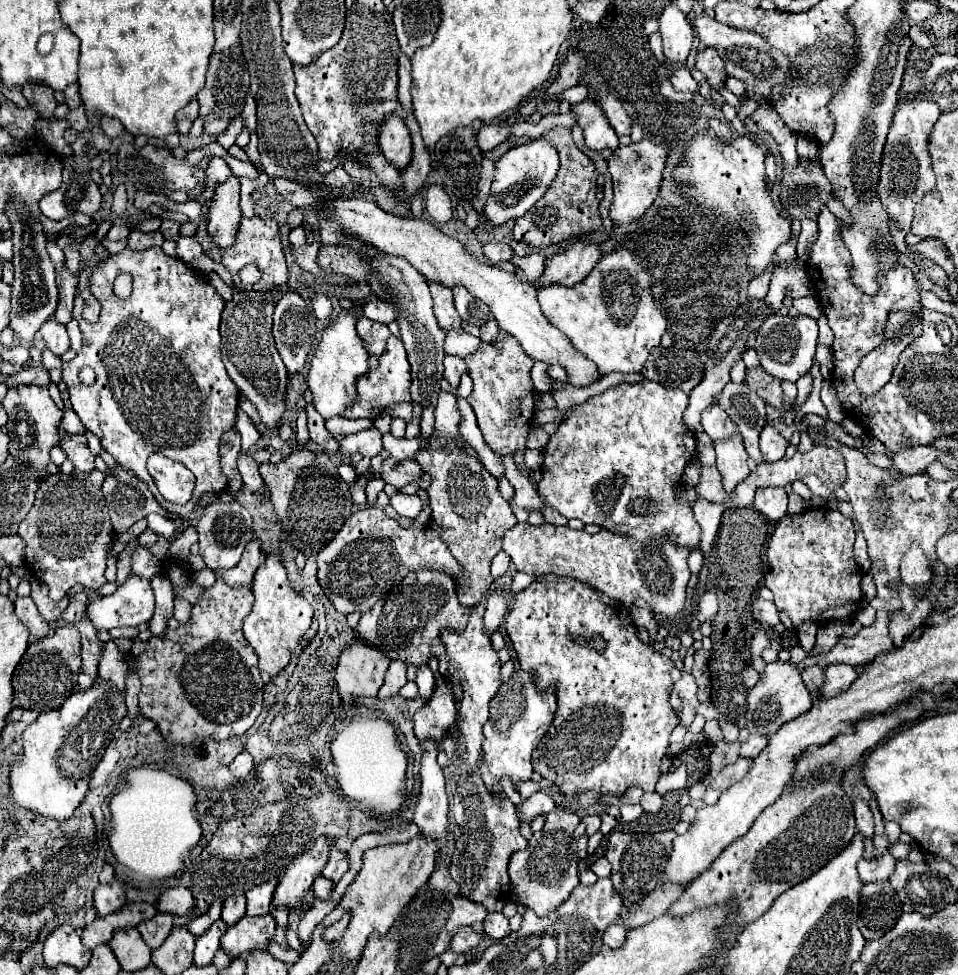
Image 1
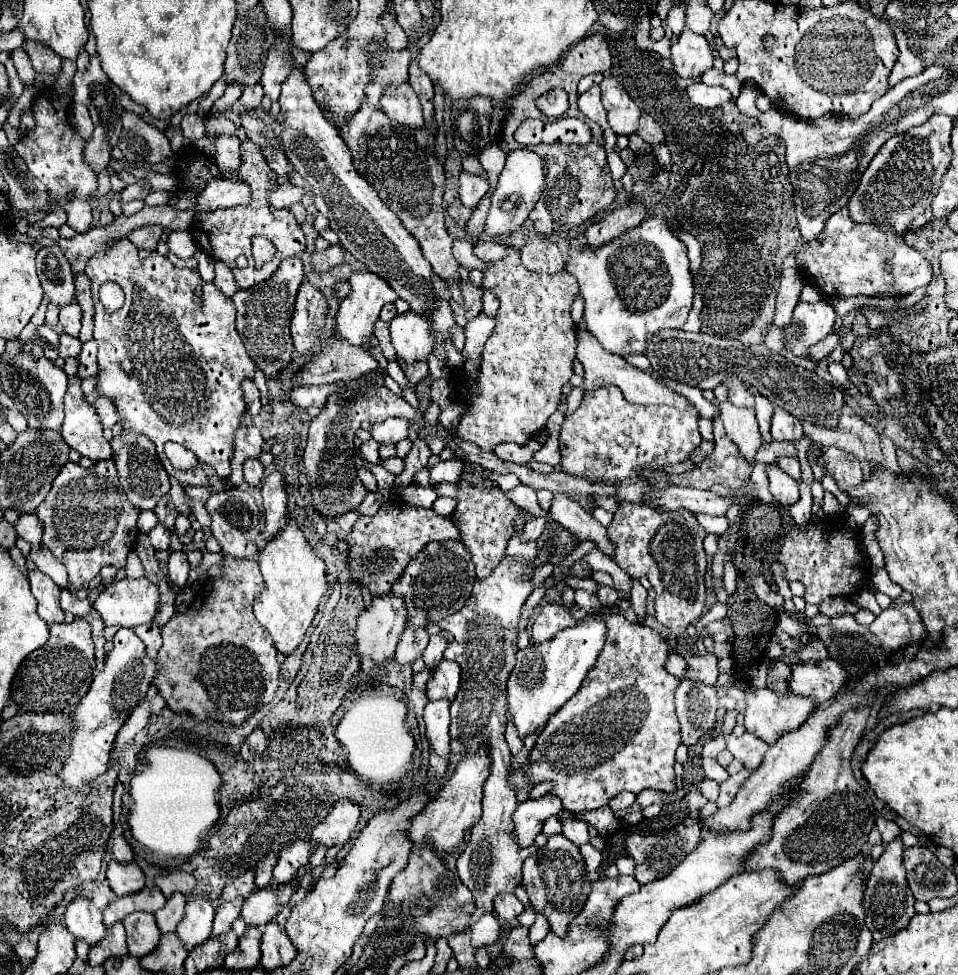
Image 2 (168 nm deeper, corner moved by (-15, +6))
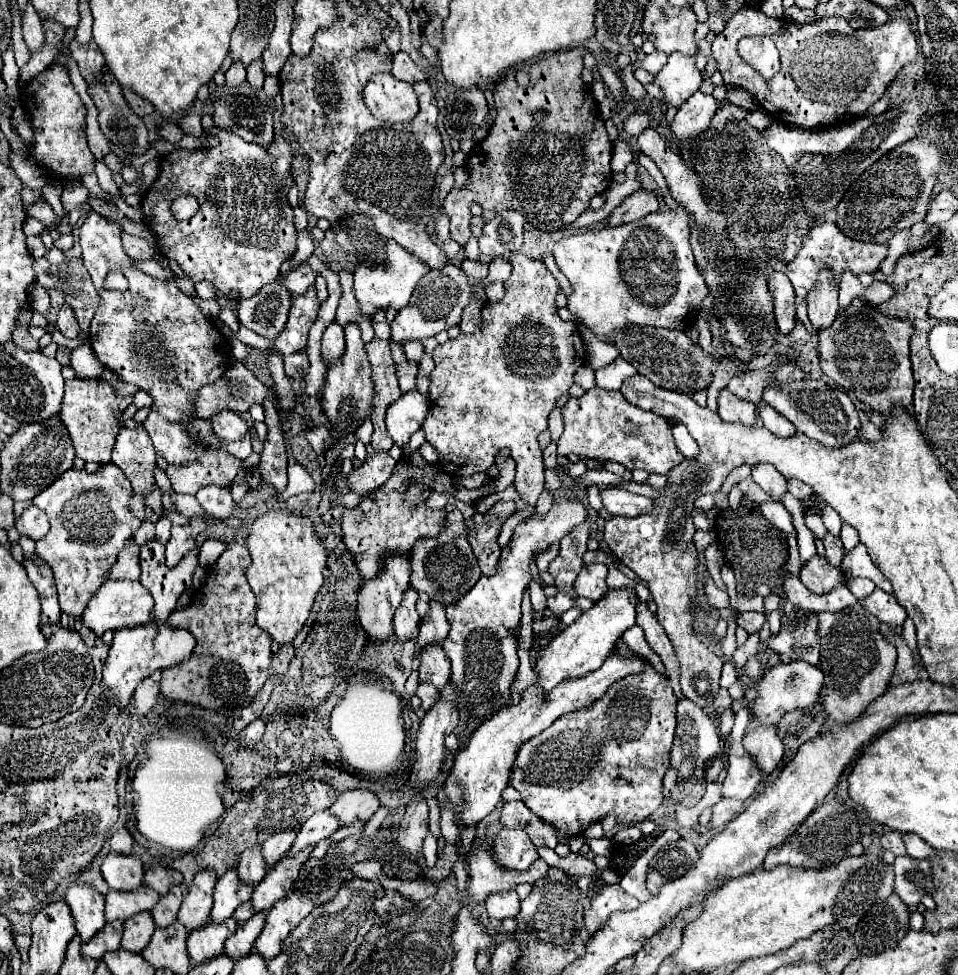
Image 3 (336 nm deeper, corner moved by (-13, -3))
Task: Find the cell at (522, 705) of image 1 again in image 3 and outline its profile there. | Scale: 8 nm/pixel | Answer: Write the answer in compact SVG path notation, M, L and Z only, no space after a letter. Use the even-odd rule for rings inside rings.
M609 589L605 599L595 603L573 625L555 635L543 649L539 649L539 655L533 661L533 669L537 673L537 681L533 683L533 687L547 693L565 679L575 679L601 667L601 663L611 655L615 643L621 639L623 631L636 624L635 599L637 595L633 591Z

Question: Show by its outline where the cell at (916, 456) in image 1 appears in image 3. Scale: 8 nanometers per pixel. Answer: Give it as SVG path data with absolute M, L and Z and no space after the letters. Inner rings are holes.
M875 589L869 597L865 597L861 601L861 605L865 607L865 611L869 611L873 617L877 617L881 623L889 623L889 625L903 625L907 613L905 609L897 603L897 599L889 593L885 593L883 589Z

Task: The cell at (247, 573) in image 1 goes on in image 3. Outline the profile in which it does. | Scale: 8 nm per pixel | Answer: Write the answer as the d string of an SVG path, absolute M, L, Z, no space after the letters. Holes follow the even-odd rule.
M267 399L263 403L267 411L265 423L269 425L269 433L265 437L265 447L261 453L259 471L265 483L275 487L275 493L283 493L287 487L287 453L285 453L285 441L279 427L279 411L275 409L275 401Z

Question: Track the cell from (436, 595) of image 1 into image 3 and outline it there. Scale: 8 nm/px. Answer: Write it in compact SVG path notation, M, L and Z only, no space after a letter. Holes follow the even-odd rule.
M459 509L447 515L447 525L443 527L437 539L421 539L413 545L409 565L411 565L411 581L409 581L411 589L415 589L417 593L429 595L429 601L441 599L445 607L459 601L479 581L481 571L471 551L471 545L465 537L463 515Z

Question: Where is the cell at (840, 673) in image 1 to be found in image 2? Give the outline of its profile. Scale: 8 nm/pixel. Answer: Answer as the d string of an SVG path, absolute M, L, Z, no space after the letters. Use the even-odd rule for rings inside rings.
M831 658L807 662L797 660L789 662L789 668L789 690L799 696L811 696L815 706L835 698L847 680L847 672L843 670L843 666Z

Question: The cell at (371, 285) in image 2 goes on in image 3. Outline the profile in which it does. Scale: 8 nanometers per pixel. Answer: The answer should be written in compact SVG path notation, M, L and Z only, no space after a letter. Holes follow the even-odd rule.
M387 241L387 265L385 267L365 267L363 263L359 263L353 273L353 291L355 291L355 299L357 299L361 315L373 317L379 309L401 311L401 307L405 307L405 303L409 301L417 281L427 271L429 271L429 267L423 261L419 261L415 255L407 253L395 241Z

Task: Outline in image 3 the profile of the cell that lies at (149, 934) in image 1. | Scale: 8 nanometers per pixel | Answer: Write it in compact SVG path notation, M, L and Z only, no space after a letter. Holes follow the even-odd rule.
M179 885L171 887L169 893L165 897L159 899L159 903L153 907L151 915L155 919L157 927L169 927L169 923L173 923L177 919L177 911L183 903L183 889Z

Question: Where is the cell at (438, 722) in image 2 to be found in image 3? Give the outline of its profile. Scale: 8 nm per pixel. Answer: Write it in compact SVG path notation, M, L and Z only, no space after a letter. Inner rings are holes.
M421 683L417 687L417 695L421 699L421 705L425 711L429 711L429 707L433 707L433 703L437 701L437 689L433 689L431 683Z

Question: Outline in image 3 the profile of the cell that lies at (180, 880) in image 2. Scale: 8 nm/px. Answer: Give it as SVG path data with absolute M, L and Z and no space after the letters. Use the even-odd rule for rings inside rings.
M151 867L145 871L145 885L155 889L161 897L173 887L183 883L183 875L175 869L165 869L165 867Z

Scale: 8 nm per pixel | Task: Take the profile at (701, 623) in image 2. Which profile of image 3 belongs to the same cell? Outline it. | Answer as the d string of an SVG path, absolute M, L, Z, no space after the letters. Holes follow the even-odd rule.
M708 575L704 581L704 591L709 603L714 607L730 607L730 598L727 592L717 588L713 579Z

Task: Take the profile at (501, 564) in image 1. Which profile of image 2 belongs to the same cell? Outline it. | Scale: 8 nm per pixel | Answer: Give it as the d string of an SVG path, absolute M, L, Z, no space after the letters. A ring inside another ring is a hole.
M543 516L533 518L531 522L527 522L527 526L525 526L525 534L523 534L523 540L537 540L537 538L543 534L545 524L547 524L547 520L545 520Z

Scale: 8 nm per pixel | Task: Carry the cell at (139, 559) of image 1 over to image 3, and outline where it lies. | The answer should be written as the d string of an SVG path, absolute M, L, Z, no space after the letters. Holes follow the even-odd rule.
M161 517L157 523L155 523L155 539L159 541L159 543L167 543L169 541L169 537L171 537L171 521L167 519L167 517Z

